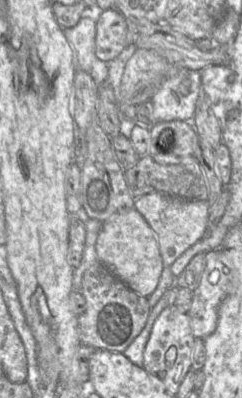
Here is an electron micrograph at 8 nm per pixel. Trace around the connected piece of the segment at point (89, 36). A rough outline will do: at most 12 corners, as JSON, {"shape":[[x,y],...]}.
{"shape":[[88,16],[63,33],[75,70],[90,72],[96,57],[97,22]]}

